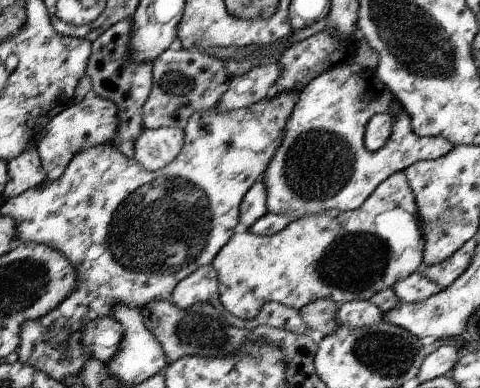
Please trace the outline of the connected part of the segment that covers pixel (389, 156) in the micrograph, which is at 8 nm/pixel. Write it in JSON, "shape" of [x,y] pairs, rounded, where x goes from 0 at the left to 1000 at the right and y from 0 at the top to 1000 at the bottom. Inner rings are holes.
{"shape":[[[735,157],[710,162],[698,168],[694,175],[679,180],[669,193],[663,193],[660,201],[652,204],[627,240],[623,240],[623,255],[619,271],[613,276],[613,291],[606,294],[604,312],[598,314],[596,345],[590,356],[588,374],[581,376],[579,394],[571,399],[571,407],[565,410],[565,420],[556,428],[552,446],[546,451],[544,464],[552,472],[552,487],[556,487],[556,534],[560,544],[577,554],[590,554],[590,549],[656,549],[640,554],[660,554],[665,544],[731,544],[744,539],[752,531],[773,500],[794,477],[802,461],[810,459],[813,451],[829,446],[831,441],[842,441],[852,428],[860,428],[863,420],[871,415],[885,412],[904,412],[919,407],[925,399],[938,394],[946,384],[946,371],[938,361],[927,358],[919,351],[873,351],[869,340],[863,338],[860,320],[856,317],[856,296],[848,291],[842,276],[825,255],[825,245],[806,216],[800,216],[796,206],[783,193],[781,175],[756,173],[748,165],[740,165]],[[788,291],[810,291],[821,307],[821,338],[815,343],[815,356],[804,369],[804,374],[785,389],[769,389],[763,381],[760,371],[760,338],[763,325],[769,322],[771,307],[777,304]]]}

